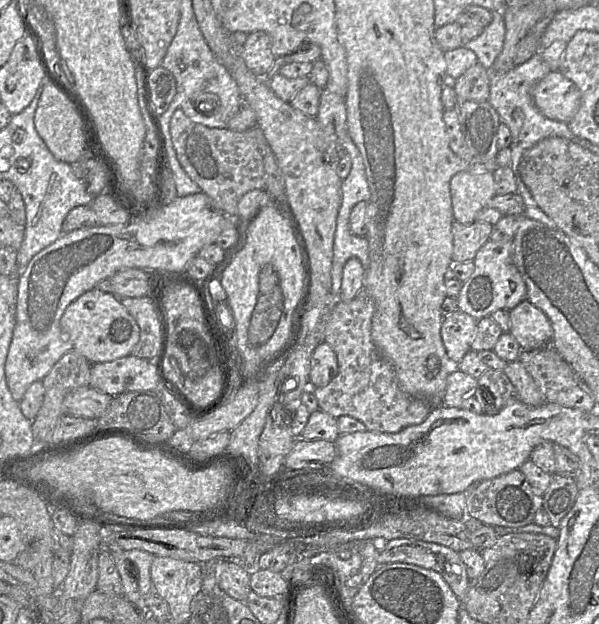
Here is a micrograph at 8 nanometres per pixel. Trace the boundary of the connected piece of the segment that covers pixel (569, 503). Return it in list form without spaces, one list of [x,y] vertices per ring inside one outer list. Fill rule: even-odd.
[[[555,473],[552,480],[543,494],[542,507],[549,514],[551,524],[560,526],[561,520],[565,517],[575,504],[579,494],[575,478]]]

